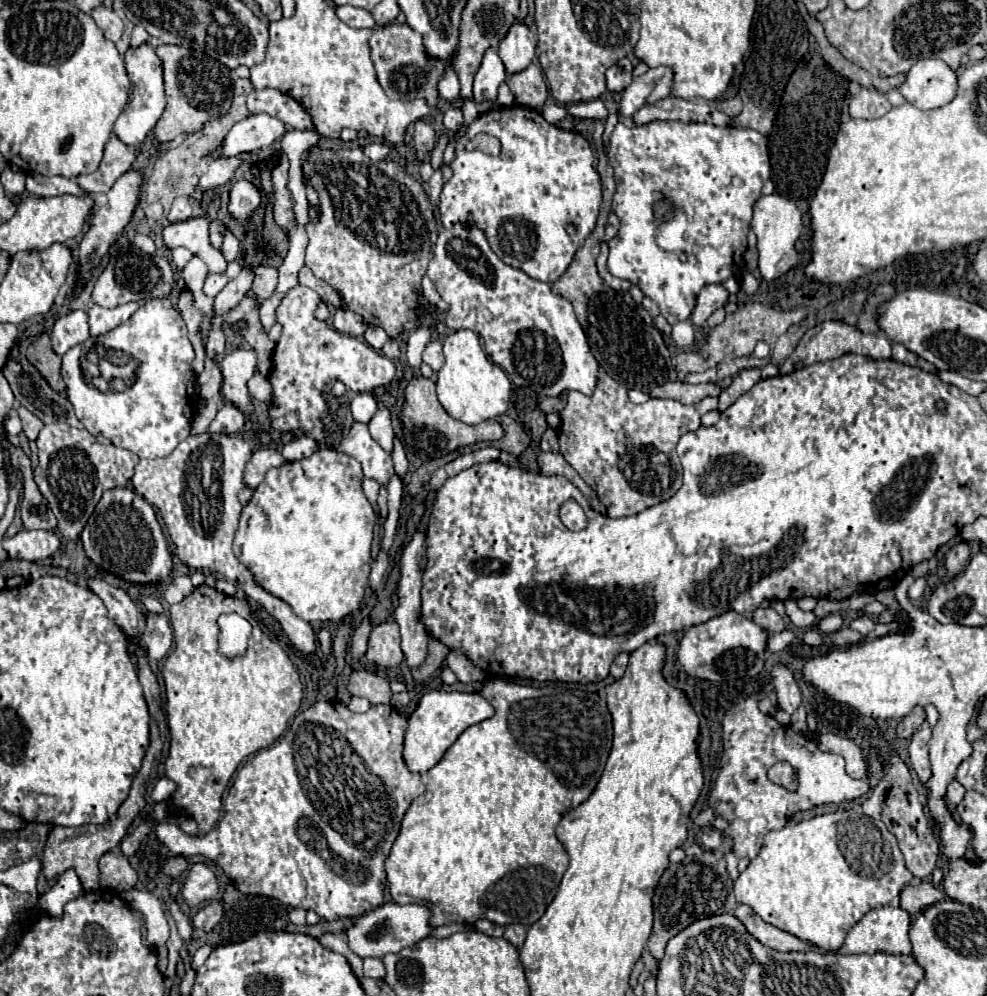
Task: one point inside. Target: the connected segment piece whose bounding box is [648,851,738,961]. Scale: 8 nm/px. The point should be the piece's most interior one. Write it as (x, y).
(698, 887)

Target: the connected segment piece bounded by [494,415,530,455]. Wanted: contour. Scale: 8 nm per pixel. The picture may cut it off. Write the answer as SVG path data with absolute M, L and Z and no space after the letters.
M502 415L500 417L500 425L504 427L504 437L500 441L496 441L494 447L496 449L502 449L502 451L508 451L512 455L520 455L528 447L528 443L530 443L528 433L524 431L522 425L518 425L508 415Z

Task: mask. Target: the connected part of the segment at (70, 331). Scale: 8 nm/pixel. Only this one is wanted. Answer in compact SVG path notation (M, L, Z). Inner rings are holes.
M70 311L54 323L52 349L58 355L64 355L68 349L84 343L88 337L88 315L84 311Z

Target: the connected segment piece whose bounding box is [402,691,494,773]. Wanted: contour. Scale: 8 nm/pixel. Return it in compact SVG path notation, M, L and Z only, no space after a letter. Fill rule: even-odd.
M428 691L422 695L418 707L408 717L408 729L404 735L404 763L414 773L426 773L432 769L446 749L458 739L458 735L488 717L494 715L494 707L478 693L460 693L460 691Z

